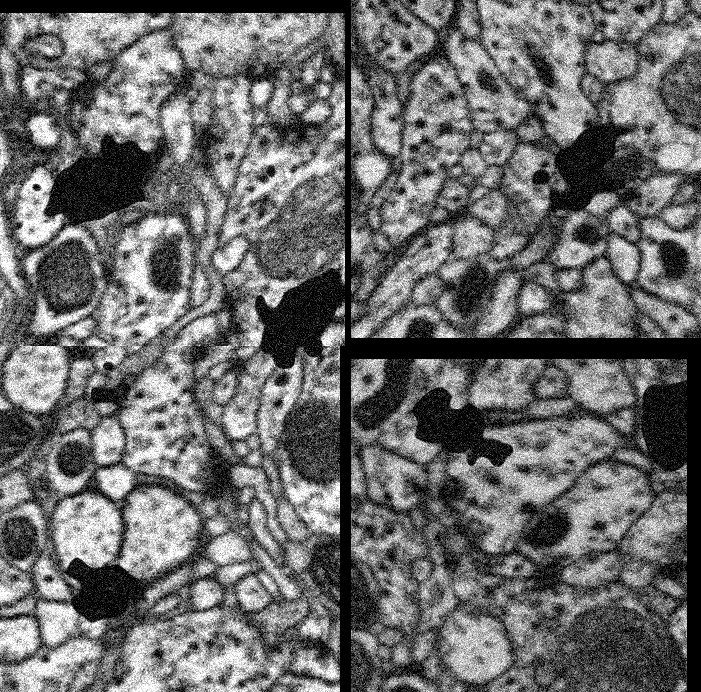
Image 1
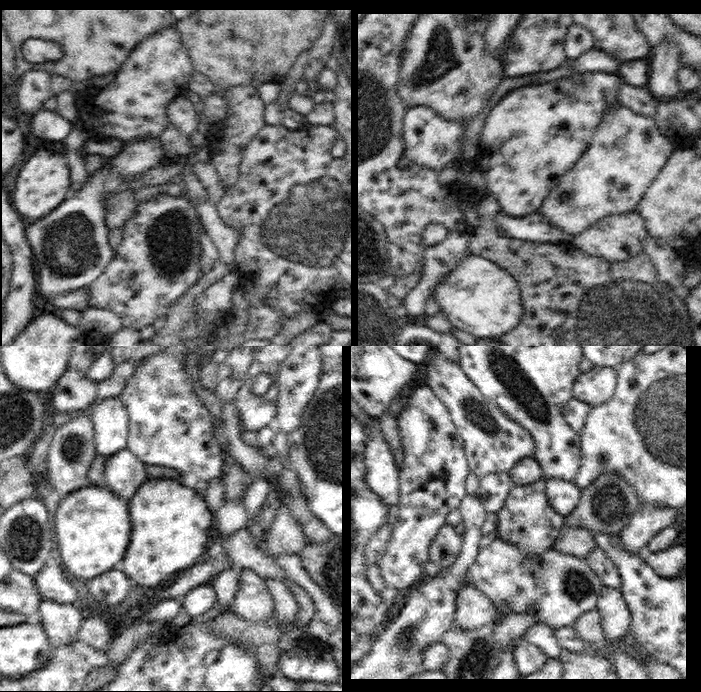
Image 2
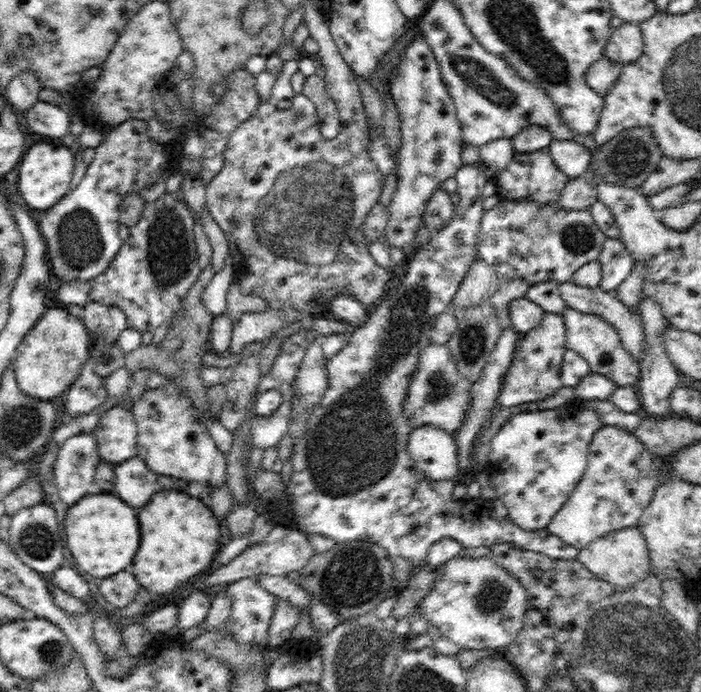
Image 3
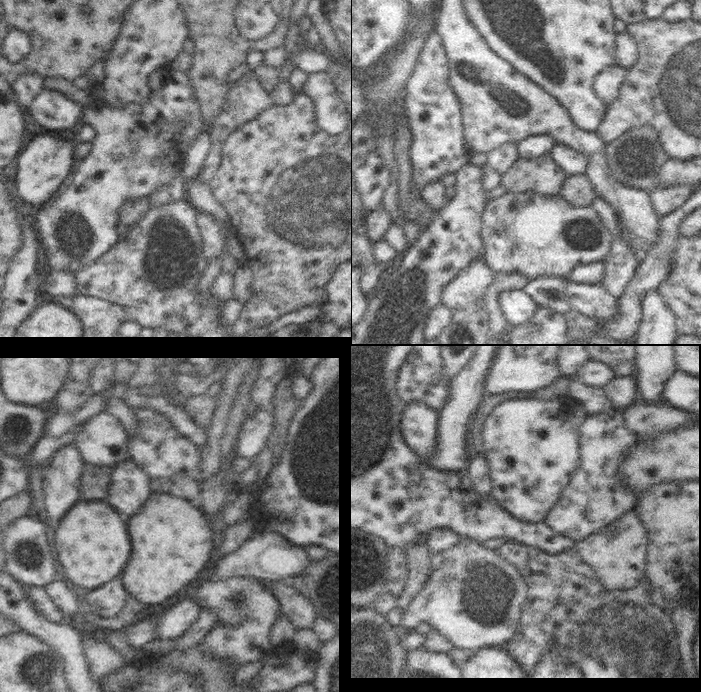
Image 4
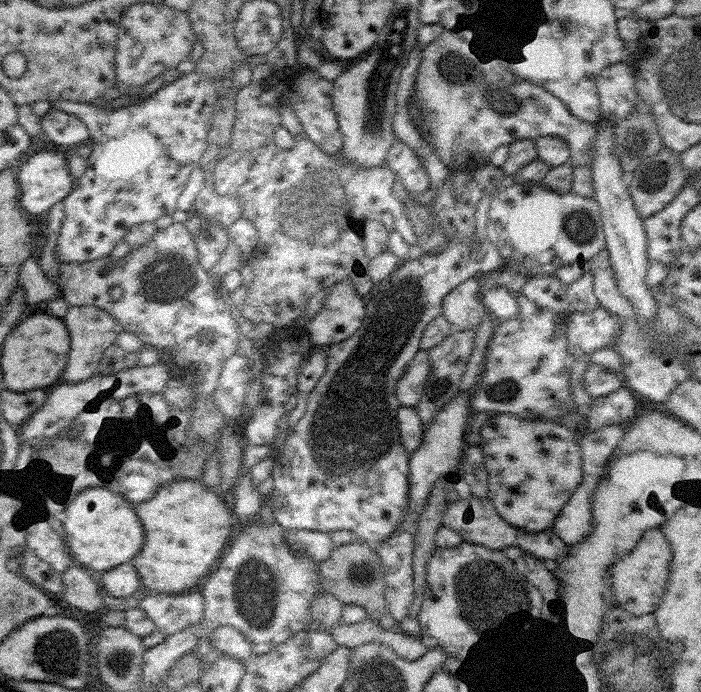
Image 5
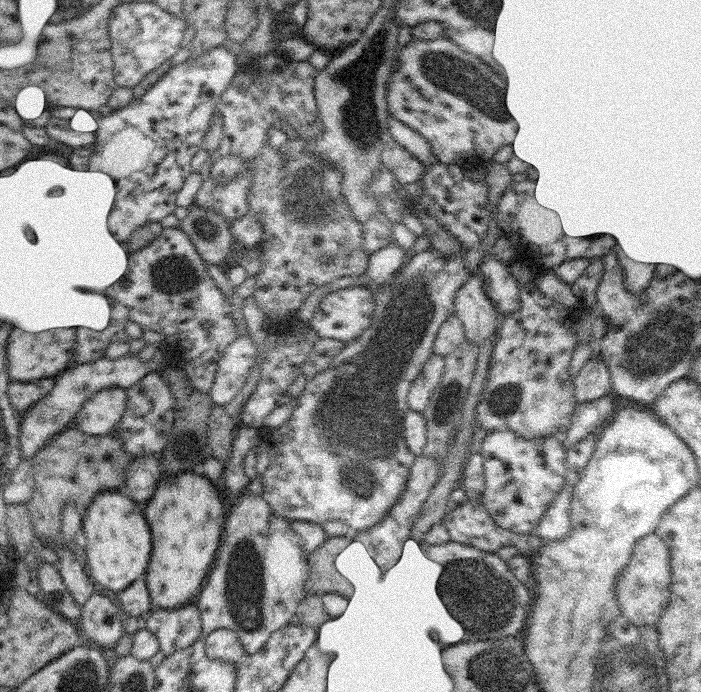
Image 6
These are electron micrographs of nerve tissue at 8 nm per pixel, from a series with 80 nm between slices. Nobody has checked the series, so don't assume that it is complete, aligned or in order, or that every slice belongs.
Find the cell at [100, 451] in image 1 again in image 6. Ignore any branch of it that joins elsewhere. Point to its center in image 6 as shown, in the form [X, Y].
[103, 413]

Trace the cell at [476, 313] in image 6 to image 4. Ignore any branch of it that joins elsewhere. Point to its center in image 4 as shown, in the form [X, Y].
[470, 286]

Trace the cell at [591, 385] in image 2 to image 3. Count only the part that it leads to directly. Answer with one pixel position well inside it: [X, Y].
[627, 44]

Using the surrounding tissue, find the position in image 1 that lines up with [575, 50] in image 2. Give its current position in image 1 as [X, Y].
[548, 393]

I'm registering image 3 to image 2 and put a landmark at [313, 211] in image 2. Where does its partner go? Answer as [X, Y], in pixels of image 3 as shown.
[306, 201]

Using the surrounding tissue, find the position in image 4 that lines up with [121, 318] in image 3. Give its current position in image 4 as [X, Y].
[119, 311]

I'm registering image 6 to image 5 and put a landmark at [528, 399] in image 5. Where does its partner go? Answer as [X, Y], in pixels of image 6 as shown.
[525, 409]

